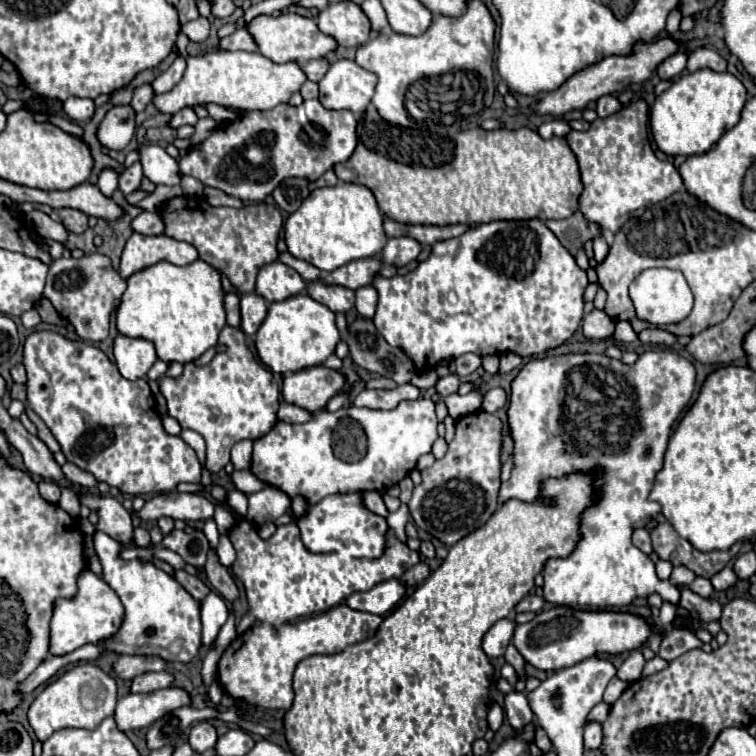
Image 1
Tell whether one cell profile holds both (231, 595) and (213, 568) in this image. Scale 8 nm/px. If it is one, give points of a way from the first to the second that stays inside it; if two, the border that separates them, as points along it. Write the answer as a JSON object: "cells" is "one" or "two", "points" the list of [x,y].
{"cells":"one","points":[[226,590]]}

